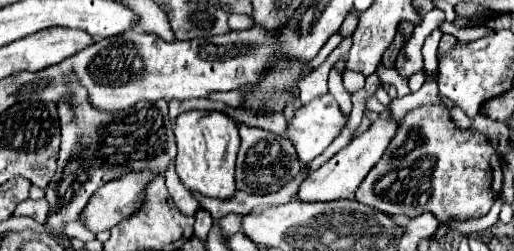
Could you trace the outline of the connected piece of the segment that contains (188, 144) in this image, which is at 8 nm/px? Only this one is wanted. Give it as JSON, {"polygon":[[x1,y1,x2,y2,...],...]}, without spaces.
{"polygon":[[184,112,178,116,174,124,178,156,176,156,176,174,180,182,194,192,210,198,232,198,236,194,234,182,234,168,236,168,236,154,240,146,238,126,222,112]]}

